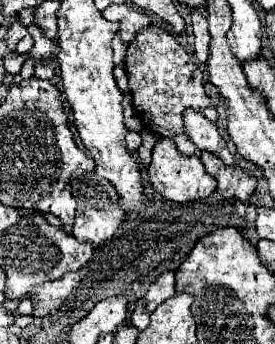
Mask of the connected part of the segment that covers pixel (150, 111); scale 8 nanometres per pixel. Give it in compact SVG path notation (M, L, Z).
M157 26L139 30L139 34L127 46L125 72L129 78L133 108L137 118L141 120L141 126L153 132L155 136L171 138L185 156L193 156L195 146L183 130L183 112L187 108L193 108L199 110L203 116L207 116L207 120L215 122L217 110L213 108L209 96L205 94L201 70L197 68L197 64L193 64L191 56L185 54L183 46L175 40L175 36Z

